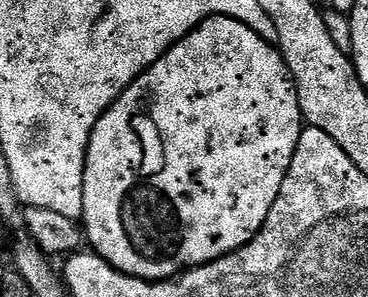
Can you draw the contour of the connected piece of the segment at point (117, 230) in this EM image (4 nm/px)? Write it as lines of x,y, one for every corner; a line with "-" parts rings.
208,17
202,25
197,25
182,41
172,45
152,67
133,80
133,84
127,87
127,91
123,91
123,95
103,114
99,123
95,123
95,131
91,131
83,171
81,217
92,252
128,277
138,277
144,281
167,281
184,273
186,269
198,269
200,265
217,261
236,249
242,249
263,227
271,211
271,203
275,203
279,187
283,187
283,179
291,167
302,128
297,86
276,44
264,41
242,21
230,17

